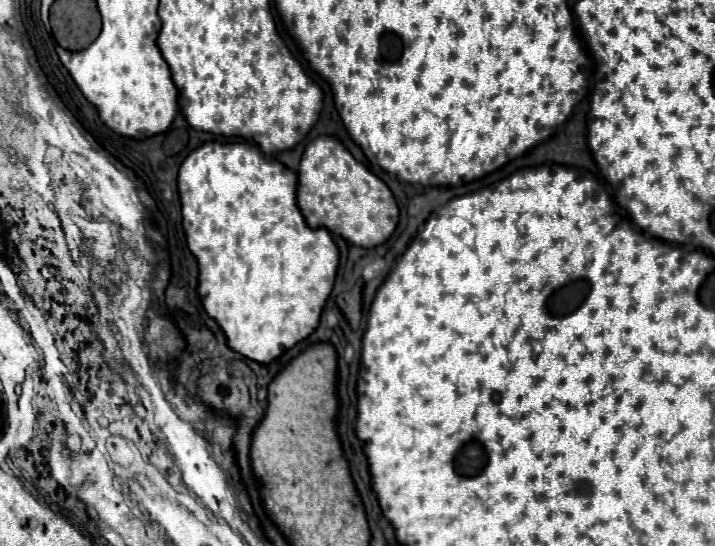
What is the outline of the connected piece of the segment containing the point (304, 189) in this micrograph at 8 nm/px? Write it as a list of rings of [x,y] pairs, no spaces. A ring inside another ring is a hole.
[[[331,136],[315,138],[299,164],[297,204],[311,228],[327,228],[345,240],[373,248],[383,244],[399,222],[399,206],[387,184],[357,162],[351,152]]]

